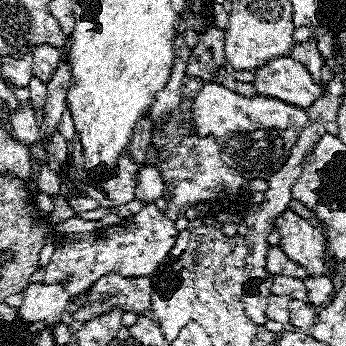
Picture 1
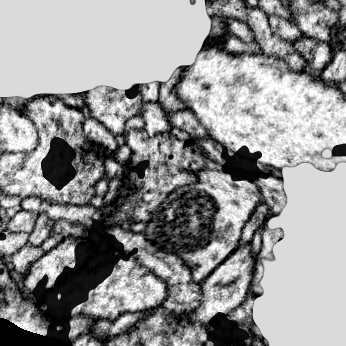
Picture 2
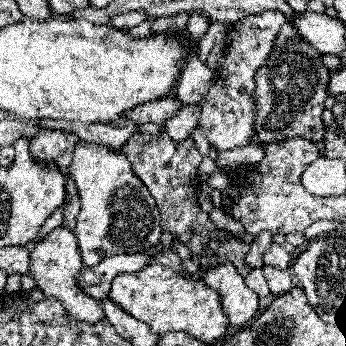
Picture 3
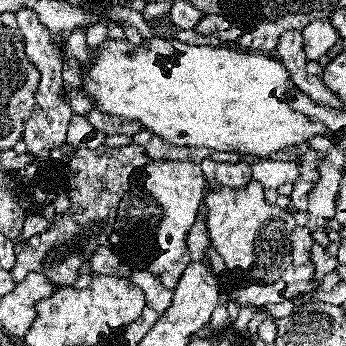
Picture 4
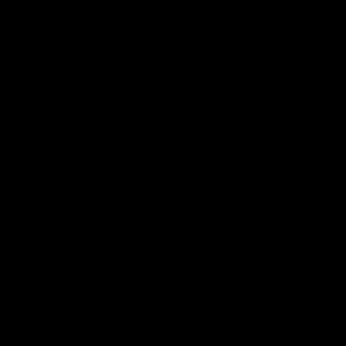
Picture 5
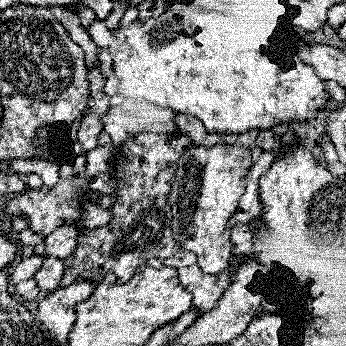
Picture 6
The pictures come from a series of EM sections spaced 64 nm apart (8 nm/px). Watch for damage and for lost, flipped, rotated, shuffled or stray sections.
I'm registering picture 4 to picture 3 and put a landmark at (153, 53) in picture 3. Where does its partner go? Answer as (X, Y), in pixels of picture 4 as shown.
(131, 71)

